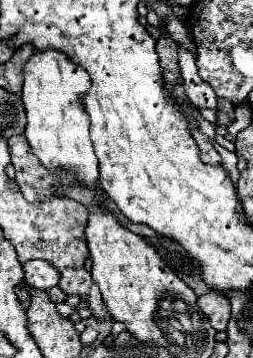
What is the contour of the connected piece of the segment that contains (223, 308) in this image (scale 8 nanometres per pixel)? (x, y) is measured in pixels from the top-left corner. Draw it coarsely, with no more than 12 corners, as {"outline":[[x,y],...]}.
{"outline":[[219,292],[199,296],[197,306],[215,330],[231,318],[229,300]]}

